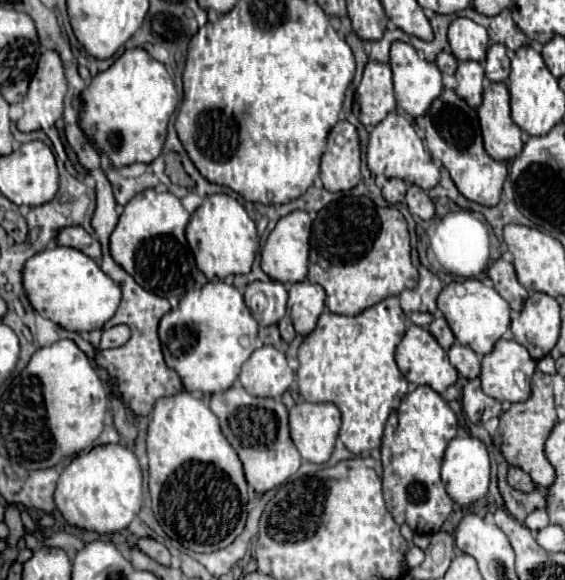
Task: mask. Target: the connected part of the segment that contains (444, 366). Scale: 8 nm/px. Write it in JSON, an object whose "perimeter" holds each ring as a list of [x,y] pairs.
{"perimeter":[[[416,325],[408,327],[408,331],[404,333],[404,337],[402,337],[402,341],[400,341],[398,349],[396,349],[396,363],[398,363],[398,369],[402,371],[402,375],[410,383],[414,383],[414,385],[430,385],[438,393],[444,393],[446,387],[454,385],[456,379],[458,379],[458,373],[450,365],[446,351],[438,345],[438,341],[424,327],[416,327]]]}

